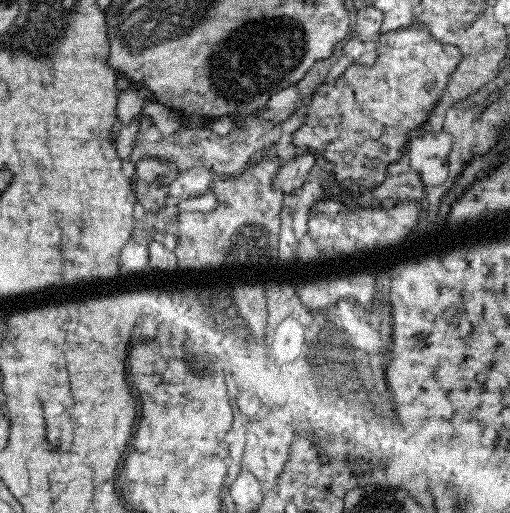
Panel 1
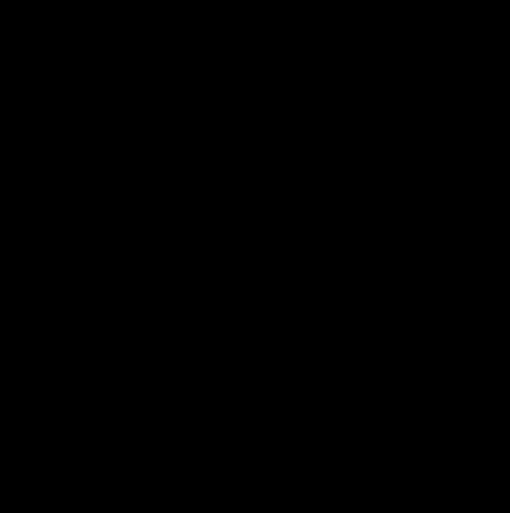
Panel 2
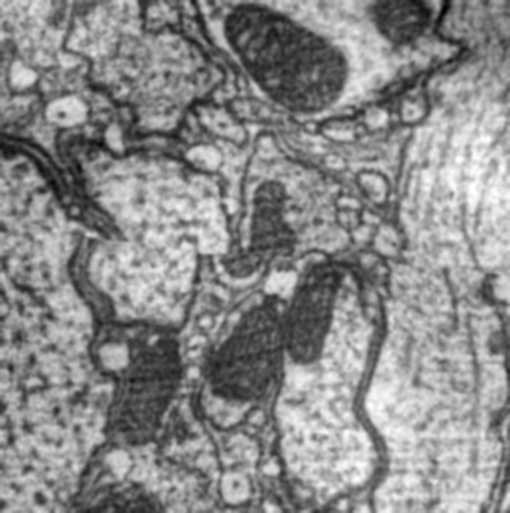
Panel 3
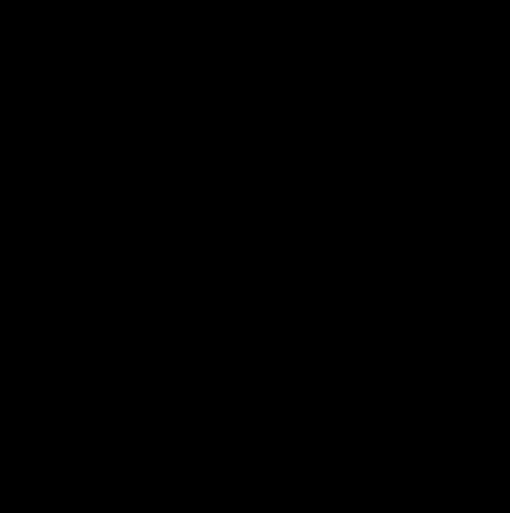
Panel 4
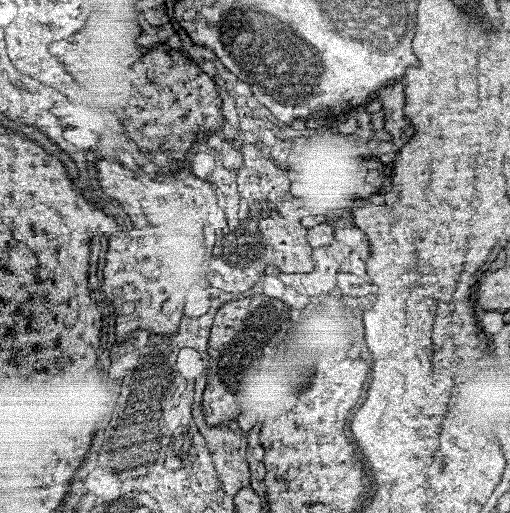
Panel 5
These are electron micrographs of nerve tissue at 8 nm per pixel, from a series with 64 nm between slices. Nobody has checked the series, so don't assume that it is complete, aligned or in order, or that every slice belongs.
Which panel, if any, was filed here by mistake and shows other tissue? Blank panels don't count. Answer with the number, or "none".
none

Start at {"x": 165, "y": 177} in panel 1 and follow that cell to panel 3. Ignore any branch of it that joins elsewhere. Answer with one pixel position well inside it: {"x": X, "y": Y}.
{"x": 372, "y": 186}

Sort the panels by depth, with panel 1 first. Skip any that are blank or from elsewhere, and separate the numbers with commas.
1, 5, 3

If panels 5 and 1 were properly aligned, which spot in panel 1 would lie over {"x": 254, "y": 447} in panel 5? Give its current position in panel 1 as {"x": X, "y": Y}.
{"x": 234, "y": 434}

